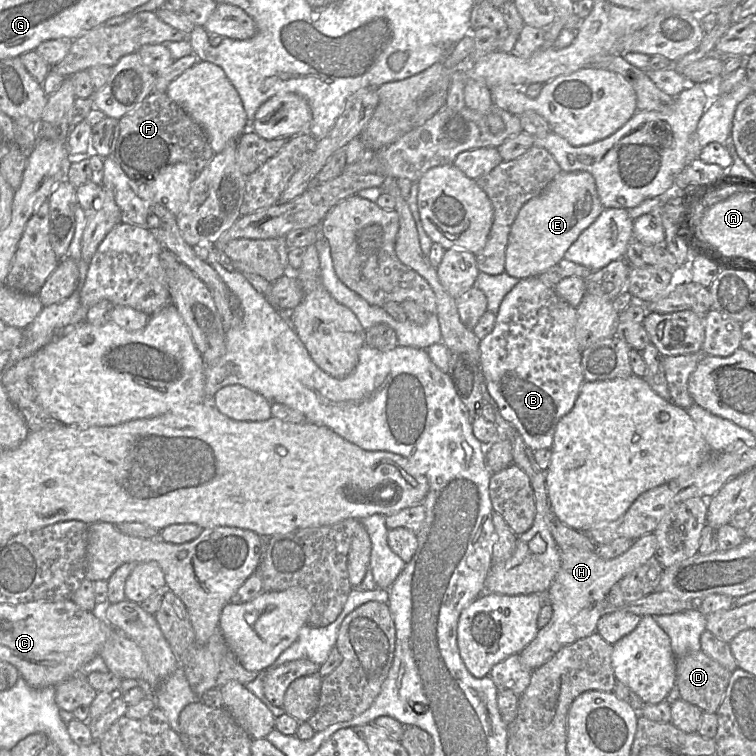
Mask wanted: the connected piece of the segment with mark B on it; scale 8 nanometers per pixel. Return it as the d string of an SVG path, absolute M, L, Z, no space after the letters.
M538 277L525 278L520 280L513 289L504 297L499 311L496 314L496 322L493 330L480 341L480 364L487 390L497 404L500 414L509 422L521 435L524 443L532 450L550 449L553 445L553 437L559 420L572 410L579 395L581 386L585 382L580 352L576 337L576 308L561 299L555 292L554 287L543 283Z

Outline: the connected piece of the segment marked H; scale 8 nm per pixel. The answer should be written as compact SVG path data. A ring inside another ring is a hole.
M654 533L641 536L633 542L625 553L611 560L602 559L597 552L576 548L560 548L561 566L544 597L544 602L549 603L553 609L552 617L547 625L539 629L536 637L519 653L521 662L533 671L550 660L562 647L596 632L598 620L606 613L607 595L612 586L645 564L650 558L657 556L657 553L658 543Z

